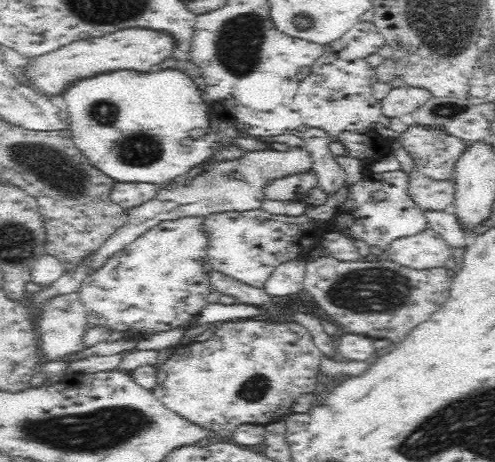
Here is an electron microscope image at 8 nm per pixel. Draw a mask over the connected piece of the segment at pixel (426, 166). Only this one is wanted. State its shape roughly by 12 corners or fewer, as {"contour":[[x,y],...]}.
{"contour":[[410,126],[399,138],[427,178],[452,178],[465,141]]}

